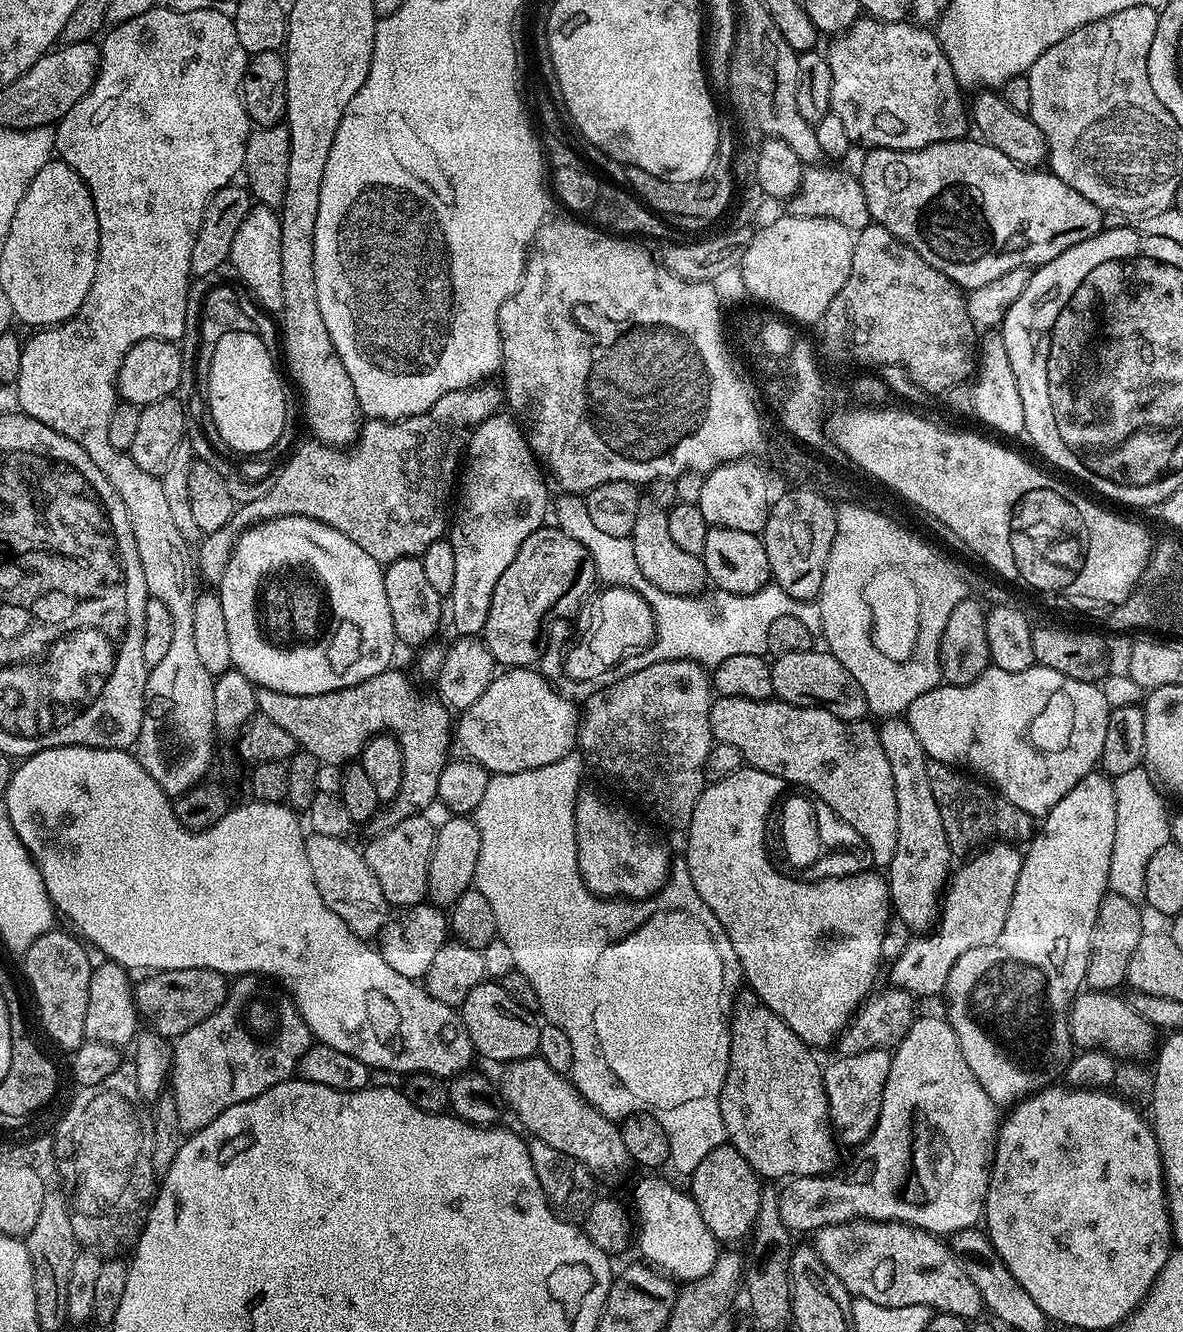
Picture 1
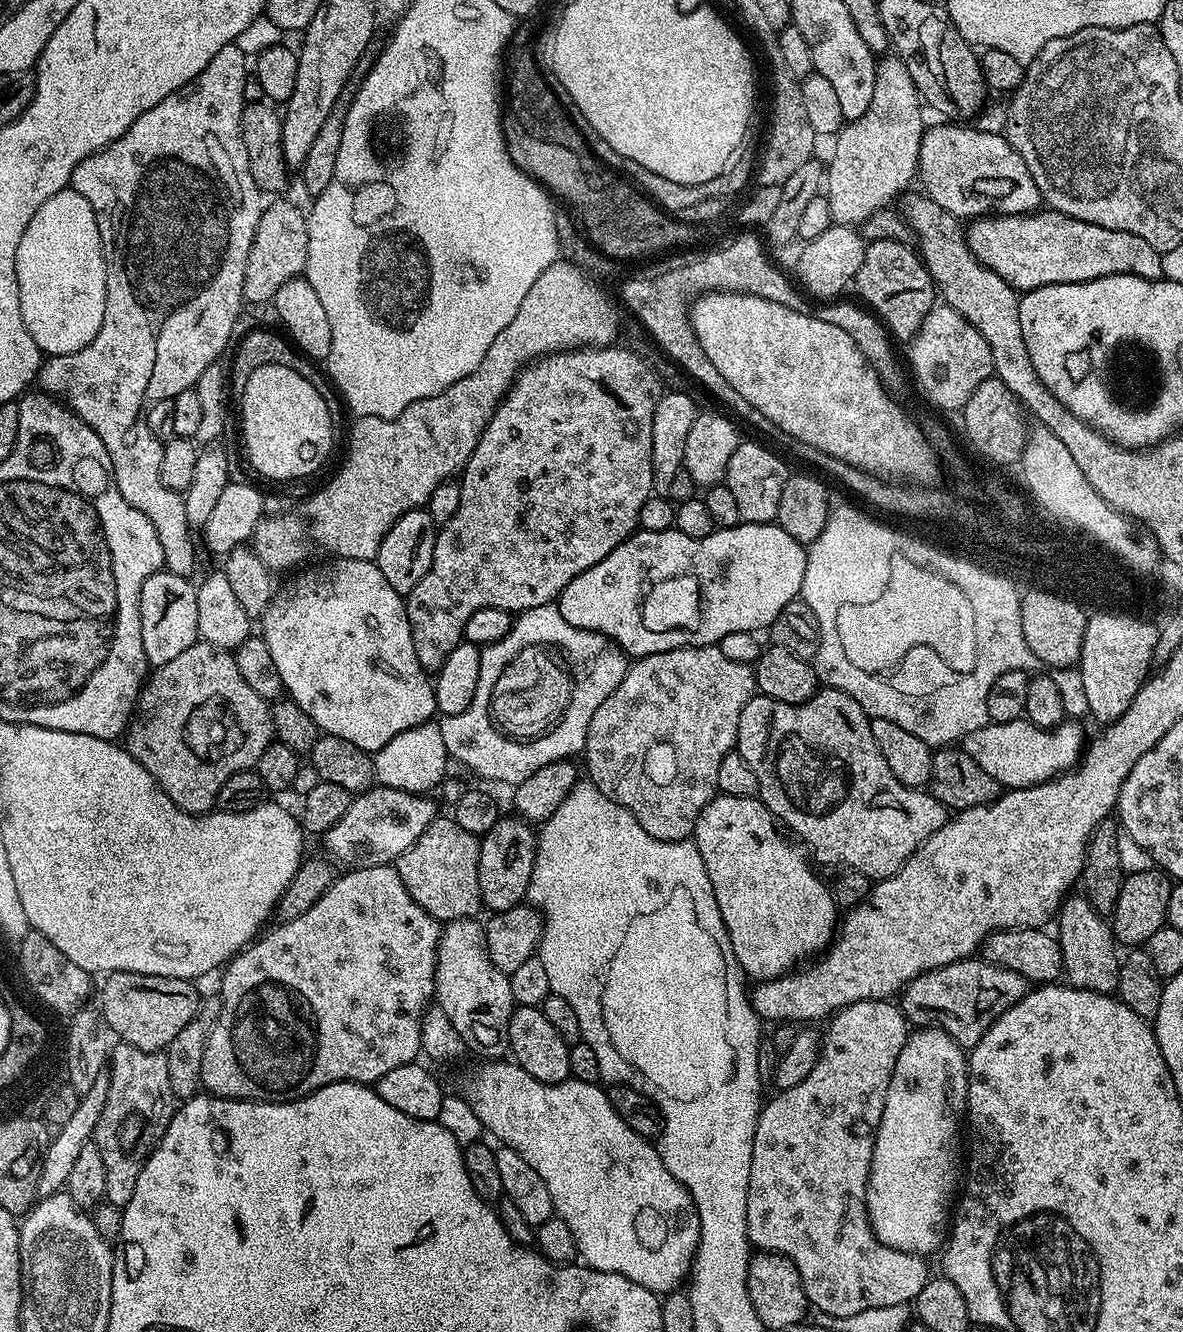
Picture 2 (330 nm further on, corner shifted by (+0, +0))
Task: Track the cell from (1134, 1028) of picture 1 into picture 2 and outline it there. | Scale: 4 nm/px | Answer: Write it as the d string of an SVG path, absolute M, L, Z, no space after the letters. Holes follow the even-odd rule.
M969 958L955 960L946 966L924 972L918 978L914 978L900 993L898 1007L907 1018L909 1025L915 1026L917 1029L940 1028L950 1038L954 1038L954 1042L959 1044L961 1048L971 1050L974 1045L981 1041L982 1035L993 1022L1010 1006L1016 1005L1029 990L1028 981L1016 971L998 967L982 958Z

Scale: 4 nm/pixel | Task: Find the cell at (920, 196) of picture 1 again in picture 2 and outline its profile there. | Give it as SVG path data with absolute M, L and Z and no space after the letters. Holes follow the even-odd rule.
M1037 210L1027 216L985 214L967 225L966 237L972 253L994 270L1012 288L1030 292L1047 284L1084 284L1114 274L1130 274L1147 280L1164 275L1161 253L1126 230L1106 230L1055 210Z

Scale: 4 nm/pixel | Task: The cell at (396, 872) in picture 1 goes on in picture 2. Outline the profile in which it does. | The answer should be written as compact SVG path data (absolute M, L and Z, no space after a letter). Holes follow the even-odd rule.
M437 818L422 830L422 834L402 855L397 856L394 867L402 886L436 920L471 920L482 912L480 887L478 886L478 854L480 842L477 836L462 830L455 819Z

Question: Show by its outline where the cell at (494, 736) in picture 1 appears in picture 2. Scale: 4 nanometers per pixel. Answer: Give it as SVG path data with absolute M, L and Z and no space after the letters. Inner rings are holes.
M373 786L367 792L353 795L350 810L346 810L346 814L342 814L342 818L338 818L338 822L334 822L334 826L330 826L330 830L323 833L324 848L329 852L325 853L333 861L341 860L342 863L348 864L344 866L373 868L379 864L392 864L397 856L410 850L410 846L414 846L414 842L422 834L422 830L426 826L430 826L432 820L437 819L436 804L428 799L432 798L424 794L403 792L383 786Z

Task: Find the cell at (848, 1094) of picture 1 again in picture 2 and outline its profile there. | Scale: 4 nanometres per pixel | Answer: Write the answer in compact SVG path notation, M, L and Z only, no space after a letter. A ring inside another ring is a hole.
M863 1000L854 1002L850 1006L841 1008L827 1021L822 1032L820 1056L814 1062L814 1070L798 1082L798 1086L777 1091L772 1101L765 1103L760 1109L760 1116L756 1120L754 1130L754 1150L750 1158L750 1186L746 1198L746 1226L748 1227L748 1243L753 1249L762 1252L776 1252L785 1256L799 1270L802 1286L806 1290L809 1305L816 1312L825 1312L831 1316L849 1316L858 1314L862 1310L874 1310L874 1306L898 1306L915 1301L916 1296L926 1286L930 1279L928 1260L923 1255L899 1252L886 1246L872 1232L872 1223L868 1220L866 1206L866 1190L868 1189L868 1175L870 1162L874 1154L876 1131L882 1118L882 1110L886 1106L886 1094L890 1090L890 1078L894 1074L894 1062L898 1062L898 1054L902 1054L902 1046L910 1035L910 1025L903 1012L892 1000Z

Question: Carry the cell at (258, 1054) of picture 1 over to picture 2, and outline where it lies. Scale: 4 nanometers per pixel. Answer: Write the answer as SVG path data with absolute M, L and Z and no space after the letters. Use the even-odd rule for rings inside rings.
M379 864L373 868L356 866L345 872L348 872L345 876L344 873L337 875L332 885L322 894L322 898L318 898L318 902L314 902L314 906L310 906L306 914L277 923L273 932L265 931L243 952L236 953L223 969L224 977L221 978L218 989L222 1010L210 1030L206 1054L202 1054L200 1082L211 1095L224 1096L227 1100L257 1102L300 1100L327 1084L350 1082L375 1085L376 1080L382 1078L382 1074L387 1074L403 1064L413 1063L421 1055L420 1023L436 995L436 951L442 931L441 921L426 914L426 910L422 910L422 906L418 906L418 902L410 898L406 886L402 886L402 878L398 878L392 864Z

